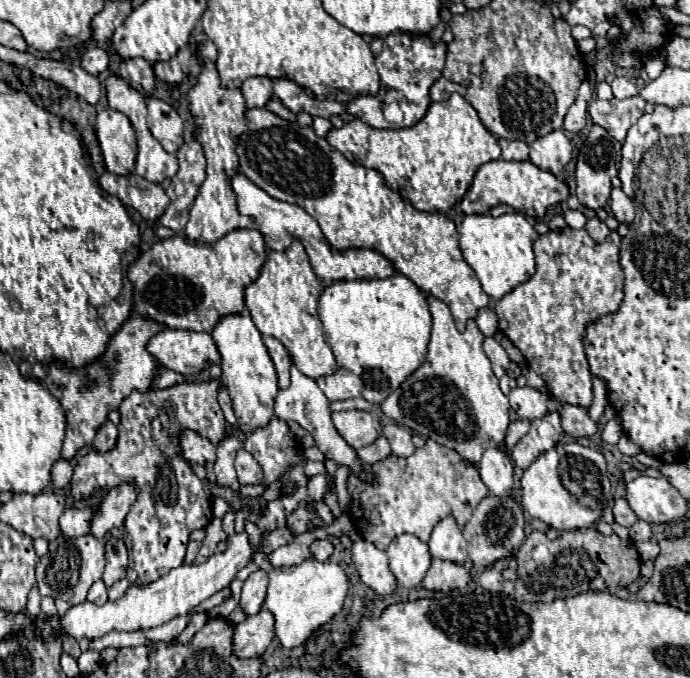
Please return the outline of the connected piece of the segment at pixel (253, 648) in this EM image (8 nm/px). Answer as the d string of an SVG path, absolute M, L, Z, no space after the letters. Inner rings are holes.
M260 610L256 616L246 618L234 626L234 654L238 658L260 658L274 638L274 616Z

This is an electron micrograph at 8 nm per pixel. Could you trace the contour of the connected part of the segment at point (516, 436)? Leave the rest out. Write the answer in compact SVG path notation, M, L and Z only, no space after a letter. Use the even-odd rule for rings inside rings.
M518 420L518 422L512 422L510 428L508 428L508 436L506 436L506 448L512 450L516 446L516 442L528 432L530 428L530 422L528 420Z

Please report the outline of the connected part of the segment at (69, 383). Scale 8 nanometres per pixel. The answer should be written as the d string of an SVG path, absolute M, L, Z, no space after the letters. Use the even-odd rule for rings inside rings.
M132 314L130 320L116 332L104 352L96 362L72 370L54 362L48 368L46 374L46 390L62 404L64 414L66 414L66 438L62 446L62 458L72 460L74 454L86 446L92 444L98 428L106 422L108 412L118 408L120 402L130 396L132 390L148 392L152 388L154 378L158 376L158 360L146 350L146 344L152 336L164 330L164 324L158 324L156 320L150 320L142 314Z

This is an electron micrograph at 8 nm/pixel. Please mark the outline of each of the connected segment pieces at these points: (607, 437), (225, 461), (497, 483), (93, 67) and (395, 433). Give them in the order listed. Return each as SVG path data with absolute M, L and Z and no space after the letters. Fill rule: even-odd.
M614 416L600 432L600 438L606 442L606 444L616 444L622 436L622 426L620 426L620 418Z
M228 436L216 446L214 474L216 474L218 486L226 486L226 488L232 488L232 490L240 488L236 472L234 472L234 456L236 456L238 448L242 448L242 442L236 436Z
M488 448L480 462L482 482L494 496L514 496L514 464L510 456L498 448Z
M94 46L94 48L88 48L80 60L82 68L88 72L88 74L100 74L108 68L108 52L100 46Z
M386 424L382 426L382 434L388 438L390 448L396 456L410 456L414 452L412 434L408 428L402 428L398 424Z

